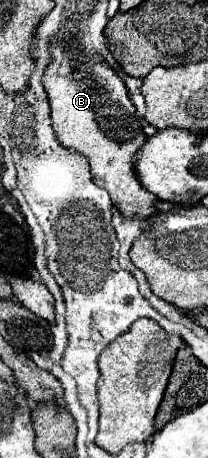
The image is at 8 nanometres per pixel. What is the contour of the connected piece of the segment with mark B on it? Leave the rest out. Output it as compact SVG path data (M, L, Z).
M53 41L51 53L53 63L43 77L43 85L49 95L51 119L61 145L75 149L89 159L93 181L109 193L123 217L147 221L157 213L157 197L141 185L135 173L135 155L141 145L145 145L147 135L143 133L141 119L135 113L135 105L131 103L121 77L115 69L97 61L97 55L67 47L63 41Z

